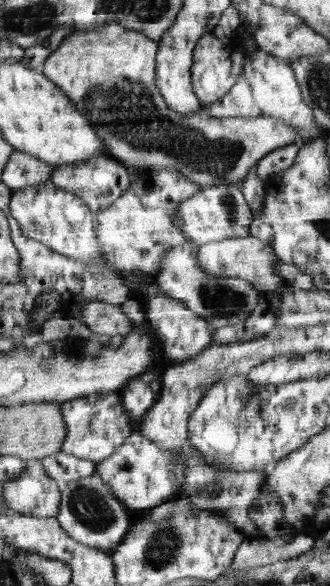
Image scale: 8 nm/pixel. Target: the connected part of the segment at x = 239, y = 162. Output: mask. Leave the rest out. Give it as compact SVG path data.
M113 23L92 31L79 31L66 38L58 50L48 58L42 72L54 81L77 105L77 109L90 121L108 150L109 155L129 167L151 172L165 168L176 169L185 177L190 177L203 188L221 184L242 182L254 167L278 148L298 144L302 140L298 129L272 118L214 118L205 105L199 112L182 114L169 107L157 83L157 55L159 44L144 33L125 29Z

